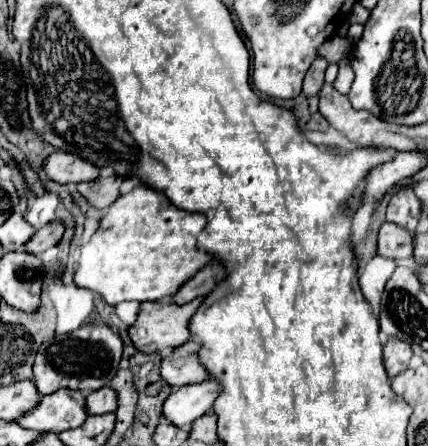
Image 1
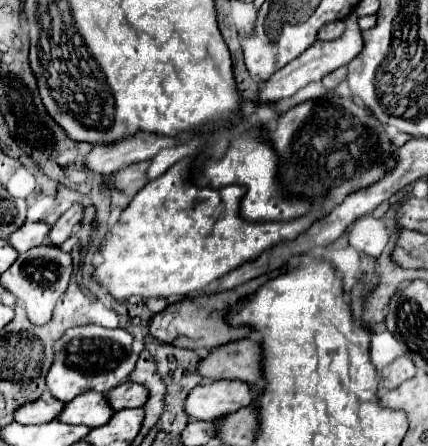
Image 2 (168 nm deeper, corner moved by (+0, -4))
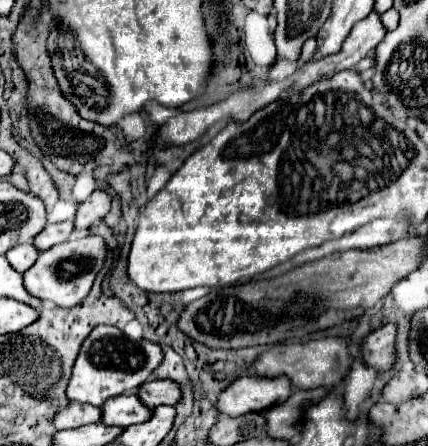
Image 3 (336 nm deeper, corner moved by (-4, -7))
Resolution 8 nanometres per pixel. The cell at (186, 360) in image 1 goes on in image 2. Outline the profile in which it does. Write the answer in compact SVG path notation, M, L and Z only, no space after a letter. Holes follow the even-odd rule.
M238 339L212 349L198 365L204 379L238 379L260 383L260 347L252 339Z

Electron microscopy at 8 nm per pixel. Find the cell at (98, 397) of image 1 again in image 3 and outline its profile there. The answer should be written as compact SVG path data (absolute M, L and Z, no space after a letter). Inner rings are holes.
M156 378L156 380L148 380L144 386L140 386L138 396L150 408L156 408L160 404L174 406L182 398L182 390L180 390L180 384L176 384L172 380Z

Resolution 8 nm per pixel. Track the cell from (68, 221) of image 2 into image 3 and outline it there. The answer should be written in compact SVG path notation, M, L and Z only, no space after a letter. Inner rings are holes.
M94 190L88 200L84 200L78 206L78 214L76 214L76 228L90 228L96 220L104 218L110 212L110 194L104 190Z

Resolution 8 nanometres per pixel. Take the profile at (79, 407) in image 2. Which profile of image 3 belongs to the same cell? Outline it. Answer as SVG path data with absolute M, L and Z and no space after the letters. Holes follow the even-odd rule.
M120 394L112 400L106 400L102 406L102 422L108 426L122 426L128 428L132 424L142 424L144 420L152 418L152 408L140 402L138 394Z

